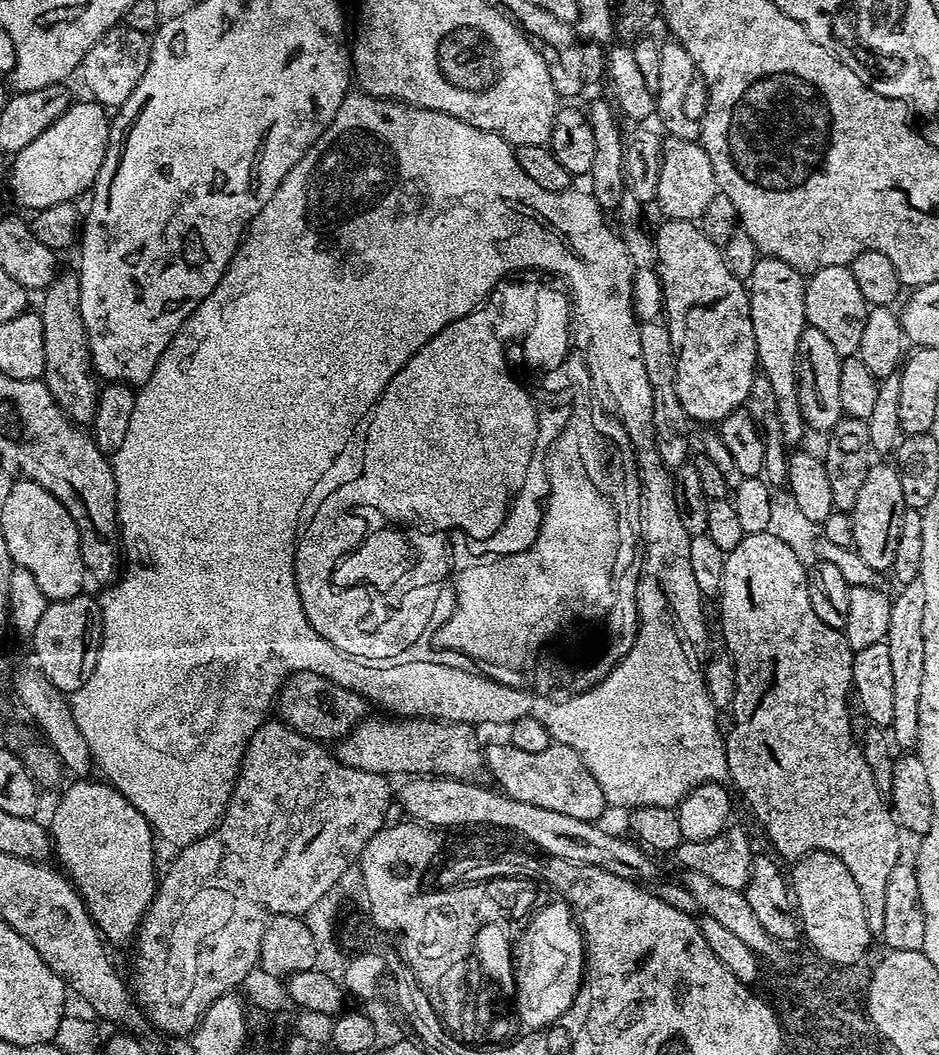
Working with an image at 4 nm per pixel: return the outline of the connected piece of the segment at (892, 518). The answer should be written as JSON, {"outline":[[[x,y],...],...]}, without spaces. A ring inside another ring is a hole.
{"outline":[[[873,463],[866,474],[866,482],[862,482],[858,502],[854,504],[850,513],[854,552],[860,555],[860,560],[866,567],[885,573],[891,569],[894,554],[898,550],[898,538],[902,530],[905,507],[902,482],[895,463]]]}

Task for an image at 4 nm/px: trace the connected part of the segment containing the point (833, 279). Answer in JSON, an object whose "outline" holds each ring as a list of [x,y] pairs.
{"outline":[[[847,264],[822,266],[822,270],[811,273],[804,286],[807,327],[822,330],[830,346],[842,358],[857,355],[862,346],[862,329],[866,326],[869,305],[862,298],[862,290],[854,283],[854,274]]]}

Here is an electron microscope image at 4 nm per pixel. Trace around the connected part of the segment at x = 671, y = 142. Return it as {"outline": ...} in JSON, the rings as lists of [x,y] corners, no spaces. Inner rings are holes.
{"outline":[[[668,138],[663,141],[664,157],[658,174],[658,190],[654,201],[660,207],[664,220],[699,221],[710,198],[717,194],[714,166],[710,166],[710,154],[706,154],[704,145],[696,140],[677,140]]]}

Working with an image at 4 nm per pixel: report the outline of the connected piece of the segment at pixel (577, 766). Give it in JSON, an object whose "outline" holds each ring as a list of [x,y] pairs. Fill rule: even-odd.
{"outline":[[[507,742],[492,744],[483,749],[487,775],[492,775],[495,787],[501,793],[518,802],[530,802],[530,806],[542,806],[542,810],[554,810],[558,814],[567,814],[570,818],[582,818],[593,822],[599,821],[599,816],[606,809],[606,801],[600,787],[582,762],[580,755],[570,746],[549,743],[546,750],[538,750],[538,754],[526,754],[526,750],[518,750]]]}

